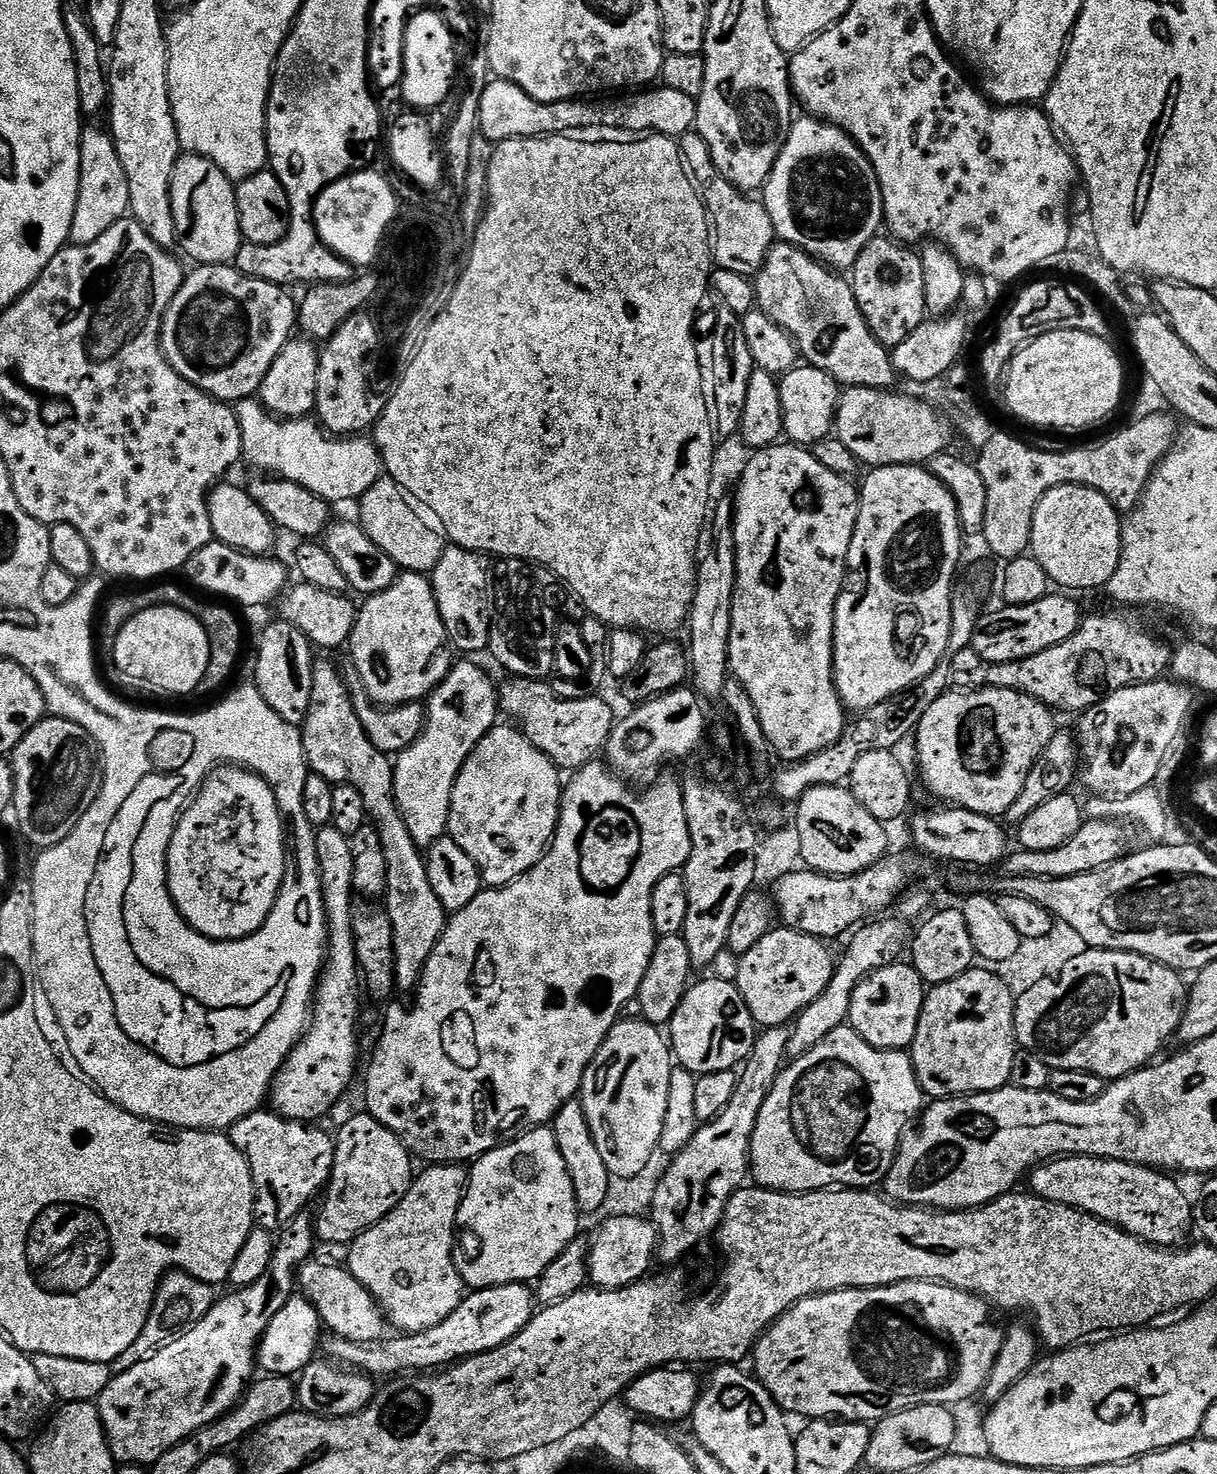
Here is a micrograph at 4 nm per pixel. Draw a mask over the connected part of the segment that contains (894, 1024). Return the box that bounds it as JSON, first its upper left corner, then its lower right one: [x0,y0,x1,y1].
[847,962,926,1052]

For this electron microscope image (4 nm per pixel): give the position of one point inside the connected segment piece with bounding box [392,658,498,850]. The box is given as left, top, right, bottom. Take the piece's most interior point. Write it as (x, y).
(463, 708)

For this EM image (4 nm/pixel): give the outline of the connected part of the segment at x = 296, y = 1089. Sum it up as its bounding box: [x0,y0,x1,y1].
[270,827,362,1122]

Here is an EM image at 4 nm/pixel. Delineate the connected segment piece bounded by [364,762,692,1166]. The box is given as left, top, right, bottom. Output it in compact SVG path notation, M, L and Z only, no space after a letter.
M593 762L579 769L573 775L576 777L569 784L567 781L563 789L560 821L556 824L556 835L552 837L552 843L544 857L511 884L506 884L503 888L489 887L481 890L474 902L470 902L470 906L451 913L447 917L443 934L438 938L422 970L412 1009L403 1008L397 1002L387 1005L388 1017L384 1020L380 1041L372 1052L368 1073L364 1076L364 1100L368 1103L366 1112L400 1137L400 1141L417 1161L425 1160L423 1163L428 1166L463 1165L465 1162L475 1161L476 1157L494 1150L525 1126L551 1125L558 1110L562 1110L566 1102L577 1099L584 1087L586 1070L610 1030L621 1019L620 1011L631 1000L633 1003L639 997L642 978L650 966L650 958L658 939L650 914L650 898L654 894L654 886L658 886L658 882L666 878L666 874L680 872L692 856L684 790L679 779L676 781L668 775L661 775L643 790L637 790L629 781L615 775L607 763Z

